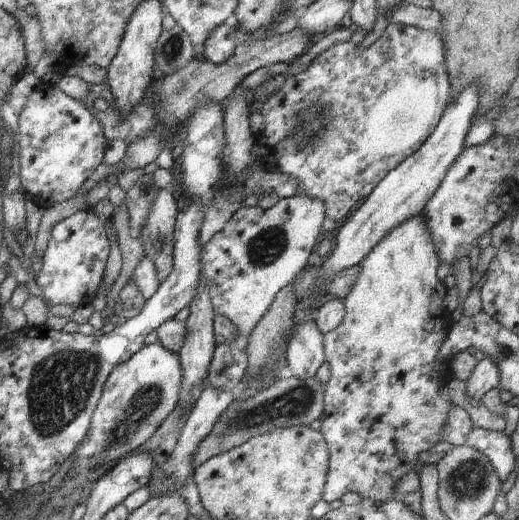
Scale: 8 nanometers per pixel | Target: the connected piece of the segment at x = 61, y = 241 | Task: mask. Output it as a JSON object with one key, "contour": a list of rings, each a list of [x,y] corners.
{"contour":[[[85,209],[64,215],[59,223],[55,223],[51,240],[40,259],[42,267],[34,278],[50,307],[61,304],[79,307],[91,304],[95,299],[109,257],[110,239],[105,230],[100,217]]]}

